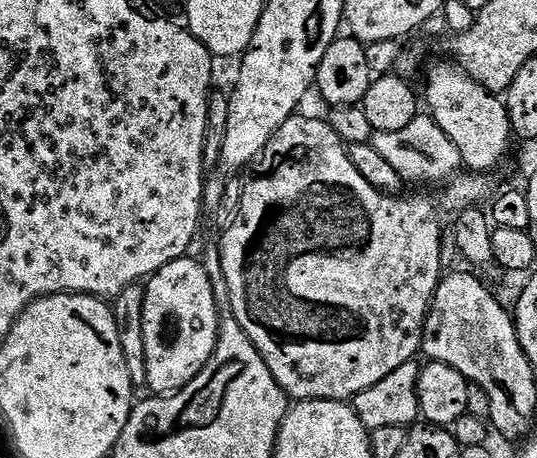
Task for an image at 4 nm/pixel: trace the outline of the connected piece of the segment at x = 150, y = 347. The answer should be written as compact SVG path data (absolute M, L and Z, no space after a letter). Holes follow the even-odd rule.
M183 256L176 257L172 260L172 266L170 268L166 268L162 274L160 274L160 278L156 278L154 284L150 284L152 288L145 288L149 290L150 294L144 294L144 305L146 305L146 312L143 314L142 318L142 336L143 336L143 357L142 357L142 365L144 364L144 372L146 374L146 382L150 388L150 392L153 395L169 395L174 394L181 389L185 388L190 382L194 380L201 373L201 370L207 366L209 361L212 360L212 355L216 351L217 346L217 336L218 336L218 328L219 328L219 309L216 307L216 302L213 297L208 297L202 300L194 299L194 284L212 284L213 277L211 273L208 273L207 270L196 260L190 258L191 256ZM166 316L180 316L182 318L182 330L178 335L178 338L174 340L167 341L161 337L160 330L162 330L162 324L164 324L164 320L166 320Z

